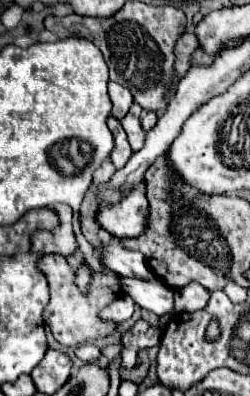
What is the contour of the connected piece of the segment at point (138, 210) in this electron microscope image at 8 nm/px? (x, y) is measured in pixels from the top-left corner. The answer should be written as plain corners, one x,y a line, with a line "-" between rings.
129,190
117,204
107,204
97,210
97,224
117,238
133,238
145,230
147,196
143,190

